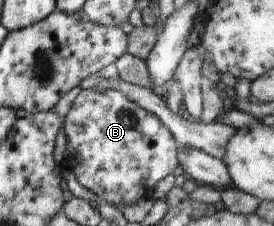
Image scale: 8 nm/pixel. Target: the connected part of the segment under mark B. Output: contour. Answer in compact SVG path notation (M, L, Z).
M81 90L63 123L78 183L118 208L135 203L146 193L144 181L148 177L160 181L179 167L177 145L161 118L130 101L121 91Z

